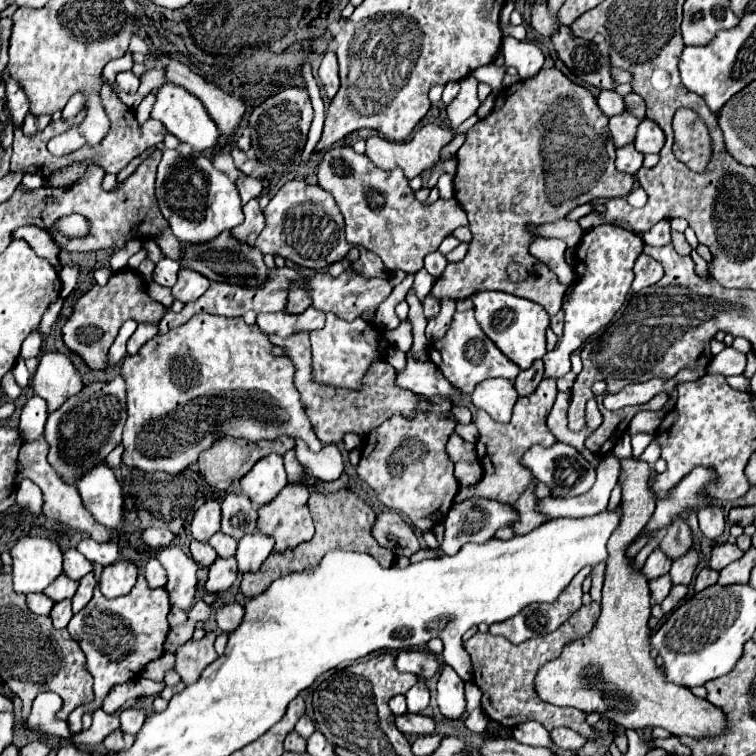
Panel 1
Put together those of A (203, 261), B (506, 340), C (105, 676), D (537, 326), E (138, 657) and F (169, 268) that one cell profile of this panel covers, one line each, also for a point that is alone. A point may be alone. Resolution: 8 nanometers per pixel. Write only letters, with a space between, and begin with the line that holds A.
A
B D
C E
F

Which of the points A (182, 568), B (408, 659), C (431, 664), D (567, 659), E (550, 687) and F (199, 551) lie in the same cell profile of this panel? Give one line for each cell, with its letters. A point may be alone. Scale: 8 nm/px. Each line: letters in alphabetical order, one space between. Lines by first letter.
A
B C
D E
F

